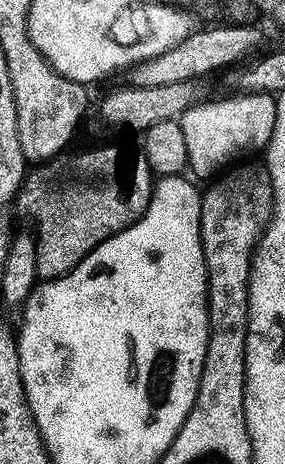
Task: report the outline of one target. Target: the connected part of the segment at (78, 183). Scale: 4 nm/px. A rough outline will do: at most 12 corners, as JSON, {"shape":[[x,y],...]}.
{"shape":[[95,146],[28,169],[37,275],[60,278],[137,224],[146,153]]}

